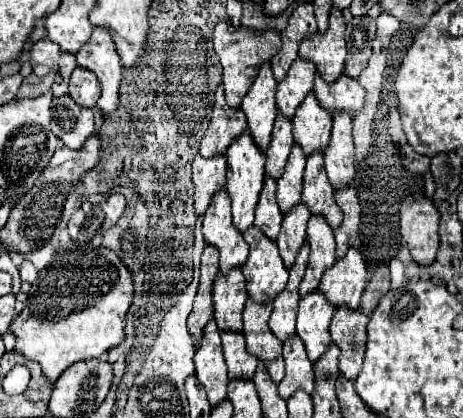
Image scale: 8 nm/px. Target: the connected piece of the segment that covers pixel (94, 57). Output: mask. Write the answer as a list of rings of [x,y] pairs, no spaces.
[[[94,28],[90,42],[80,48],[76,60],[78,66],[90,68],[90,72],[98,76],[98,82],[102,86],[102,96],[96,104],[96,112],[102,116],[116,112],[120,102],[118,90],[122,80],[122,66],[114,42],[110,40],[110,34],[104,28]]]

